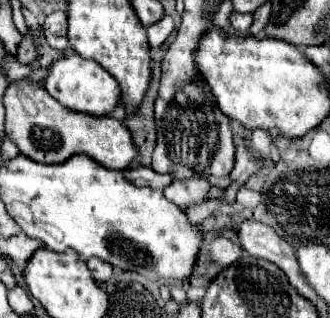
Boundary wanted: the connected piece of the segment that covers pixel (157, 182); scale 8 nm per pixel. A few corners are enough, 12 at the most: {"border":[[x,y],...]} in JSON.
{"border":[[146,166],[122,170],[136,186],[164,188],[174,178]]}

